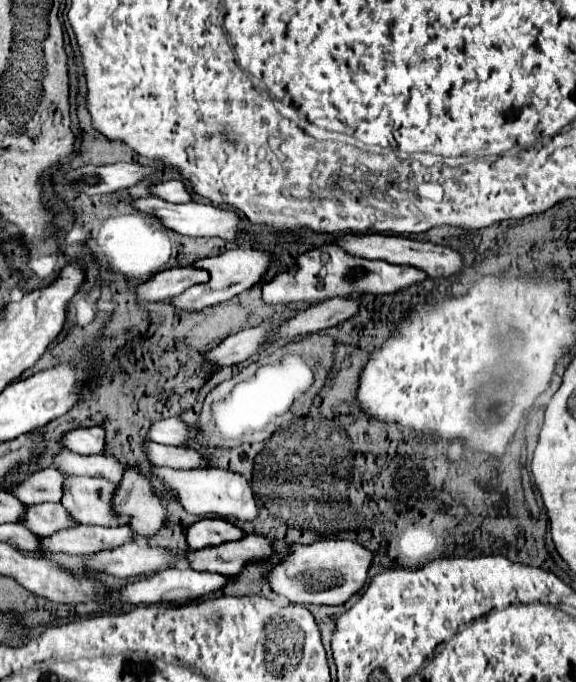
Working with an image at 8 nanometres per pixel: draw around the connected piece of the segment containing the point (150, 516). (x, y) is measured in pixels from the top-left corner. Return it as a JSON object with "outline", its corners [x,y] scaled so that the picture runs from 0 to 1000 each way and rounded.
{"outline":[[[243,683],[219,689],[212,707],[205,710],[205,724],[198,727],[205,751],[229,757],[229,771],[243,783],[271,783],[292,754],[285,730],[260,716],[260,701],[243,692]]]}

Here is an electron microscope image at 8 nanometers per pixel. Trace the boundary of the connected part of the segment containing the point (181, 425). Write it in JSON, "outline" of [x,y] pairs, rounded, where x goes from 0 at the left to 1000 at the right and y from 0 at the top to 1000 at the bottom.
{"outline":[[[302,610],[281,619],[271,619],[260,630],[260,645],[274,651],[295,651],[295,654],[319,654],[330,645],[330,625]]]}

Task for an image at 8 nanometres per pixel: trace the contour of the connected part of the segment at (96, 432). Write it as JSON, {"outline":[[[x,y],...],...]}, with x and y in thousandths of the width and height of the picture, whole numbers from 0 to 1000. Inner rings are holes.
{"outline":[[[174,625],[163,628],[135,628],[118,633],[108,642],[111,657],[135,666],[181,666],[184,660],[184,633]]]}

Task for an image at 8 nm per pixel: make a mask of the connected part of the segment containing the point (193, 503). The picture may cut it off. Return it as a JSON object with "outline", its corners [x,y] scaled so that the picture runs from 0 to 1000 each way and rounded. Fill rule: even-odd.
{"outline":[[[267,686],[267,695],[274,695],[288,707],[288,716],[299,724],[306,724],[316,742],[333,754],[344,757],[375,754],[385,760],[413,760],[413,762],[444,762],[451,757],[434,707],[413,692],[385,686],[340,686],[340,689]]]}

